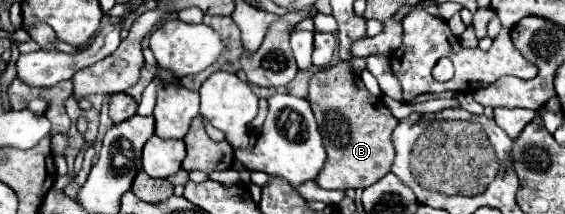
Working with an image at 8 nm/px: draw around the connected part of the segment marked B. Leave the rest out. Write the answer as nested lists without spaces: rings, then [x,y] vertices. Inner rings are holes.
[[[346,61],[334,67],[320,69],[310,79],[308,101],[312,105],[322,143],[326,147],[328,159],[316,185],[322,189],[364,189],[384,177],[394,161],[394,145],[390,135],[398,121],[384,107],[380,97],[374,97],[354,75]]]

